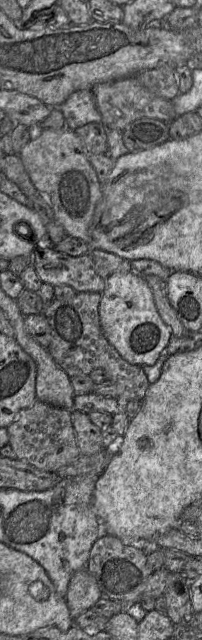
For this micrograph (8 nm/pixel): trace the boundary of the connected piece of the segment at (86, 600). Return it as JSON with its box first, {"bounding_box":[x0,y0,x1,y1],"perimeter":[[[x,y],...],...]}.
{"bounding_box":[66,568,102,620],"perimeter":[[[86,568],[78,570],[72,575],[66,601],[73,620],[81,613],[91,609],[101,597],[102,593],[95,577]]]}

